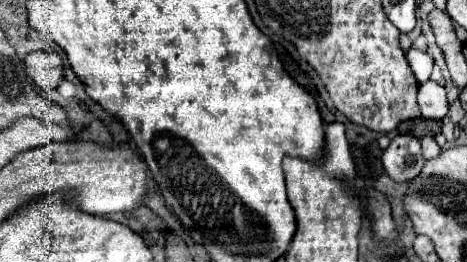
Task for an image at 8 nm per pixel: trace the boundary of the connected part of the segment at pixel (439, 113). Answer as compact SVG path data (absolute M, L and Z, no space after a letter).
M428 81L420 85L418 105L422 109L424 119L442 119L448 113L448 97L446 89L436 81Z

